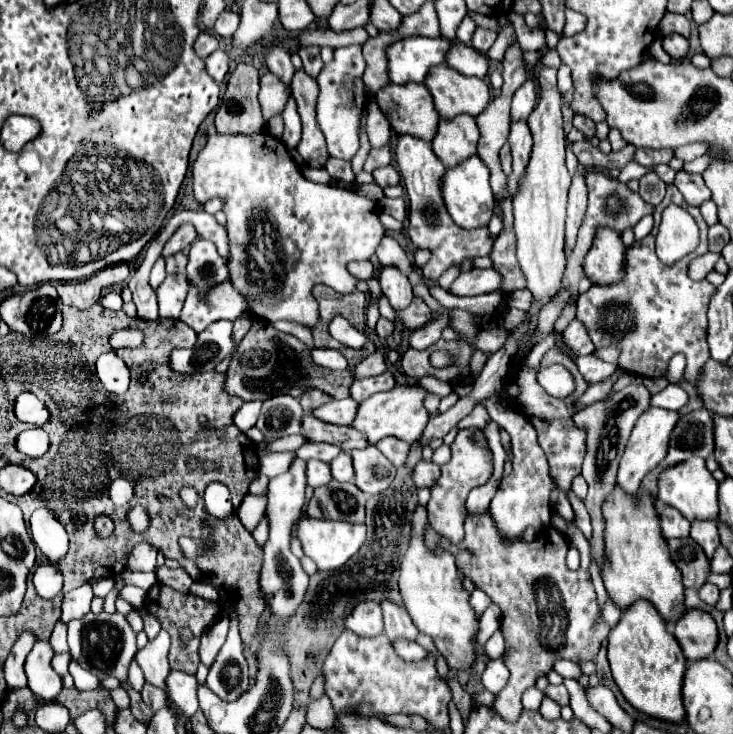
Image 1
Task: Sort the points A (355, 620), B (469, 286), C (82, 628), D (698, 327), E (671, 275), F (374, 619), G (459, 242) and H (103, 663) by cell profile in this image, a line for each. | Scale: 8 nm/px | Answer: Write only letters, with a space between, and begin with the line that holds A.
A F
B
C H
D E
G

